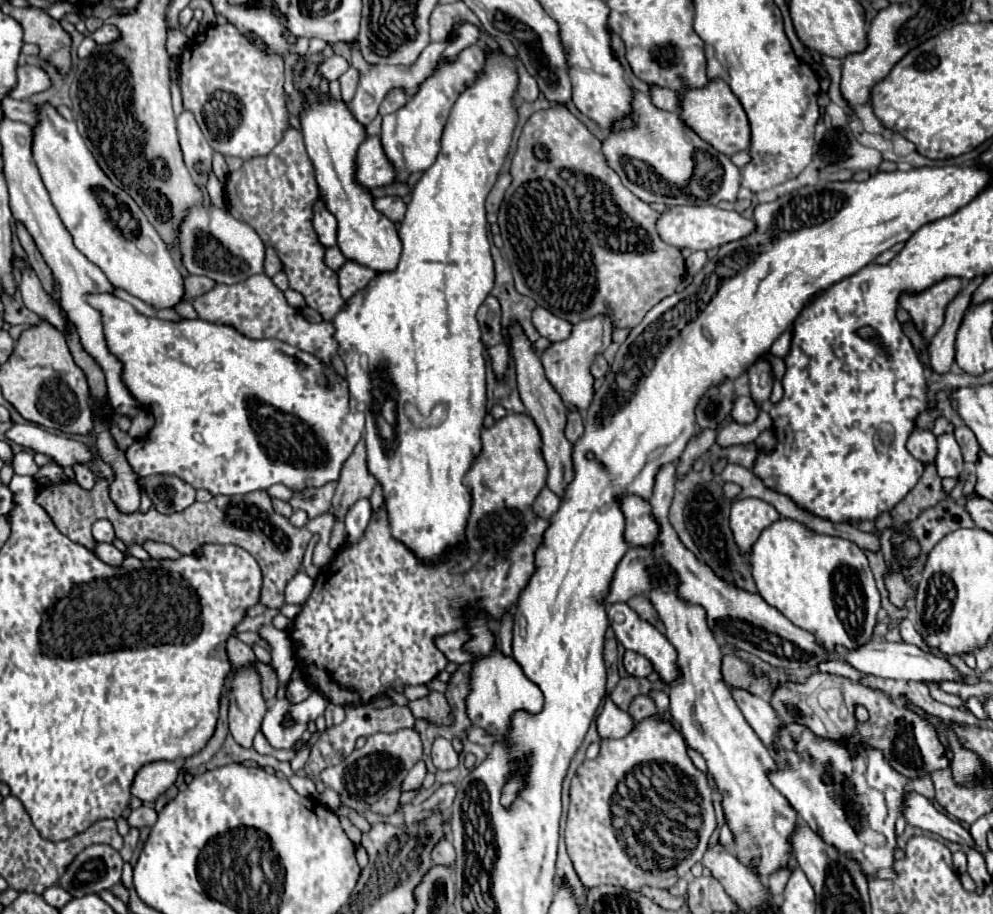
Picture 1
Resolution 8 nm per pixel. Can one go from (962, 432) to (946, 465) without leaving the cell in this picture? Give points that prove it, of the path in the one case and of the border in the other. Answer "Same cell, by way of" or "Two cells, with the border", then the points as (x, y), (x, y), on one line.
Two cells, with the border (954, 434), (957, 443), (961, 446), (964, 460), (968, 464)

